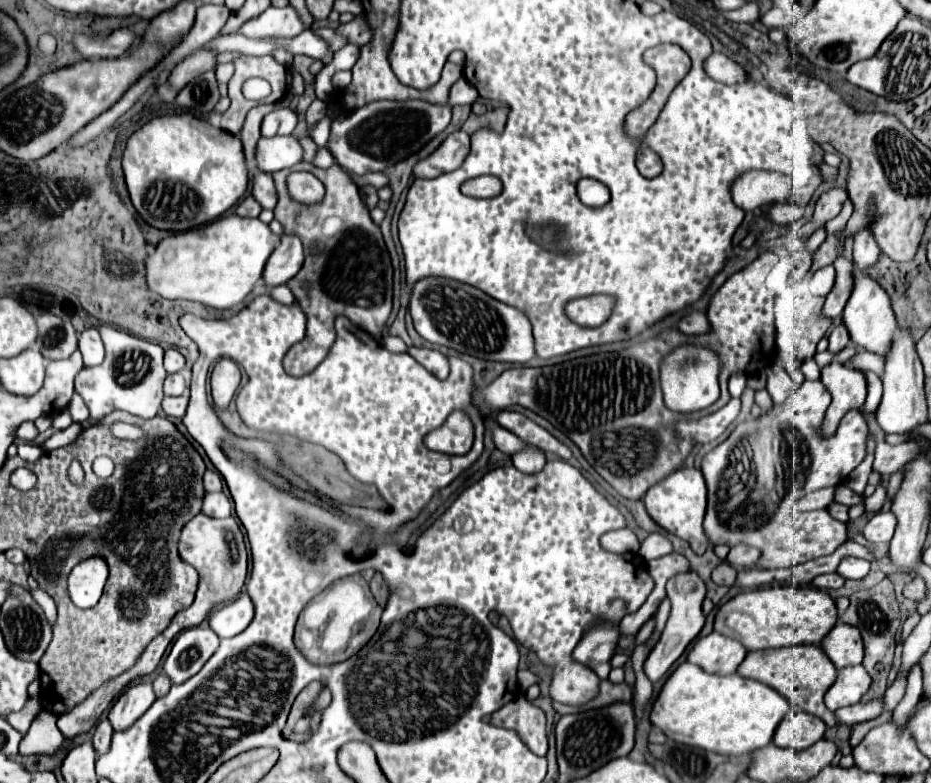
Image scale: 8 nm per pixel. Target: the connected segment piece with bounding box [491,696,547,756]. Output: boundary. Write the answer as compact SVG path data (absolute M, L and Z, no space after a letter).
M519 696L519 700L513 700L493 712L491 724L517 730L523 742L529 746L531 752L537 756L547 754L547 720L541 708L535 704L529 704L525 696Z

